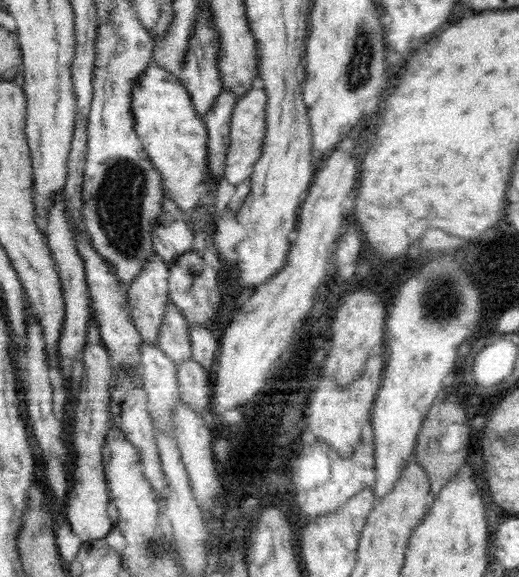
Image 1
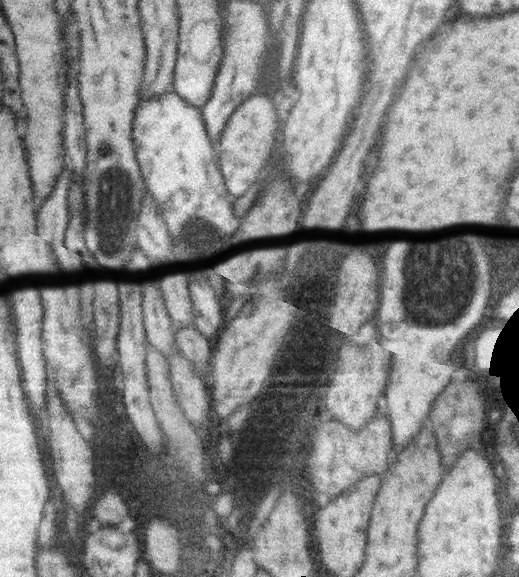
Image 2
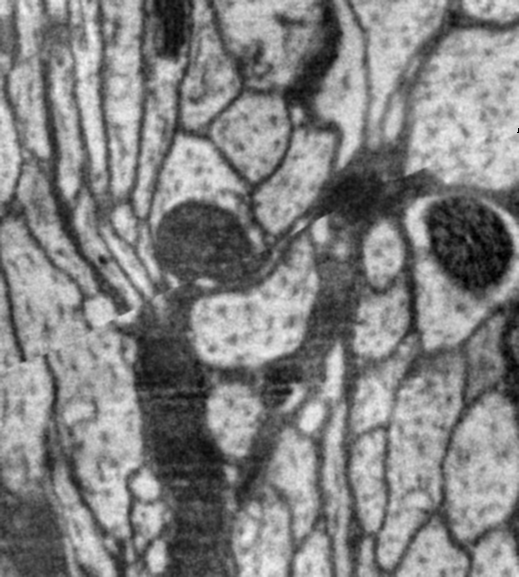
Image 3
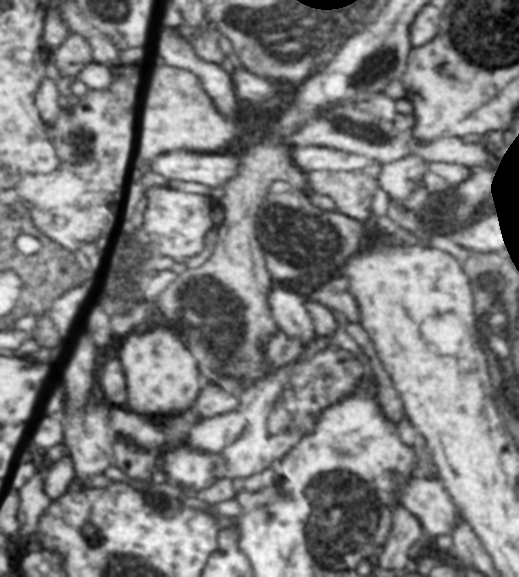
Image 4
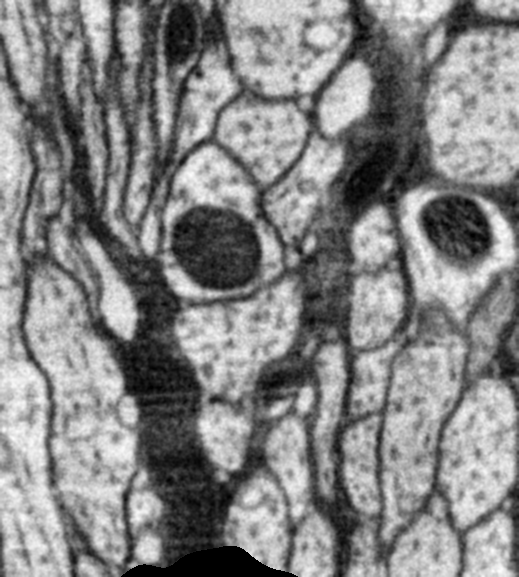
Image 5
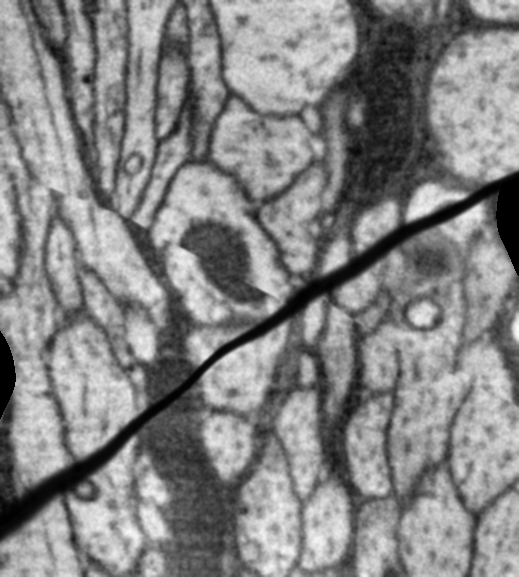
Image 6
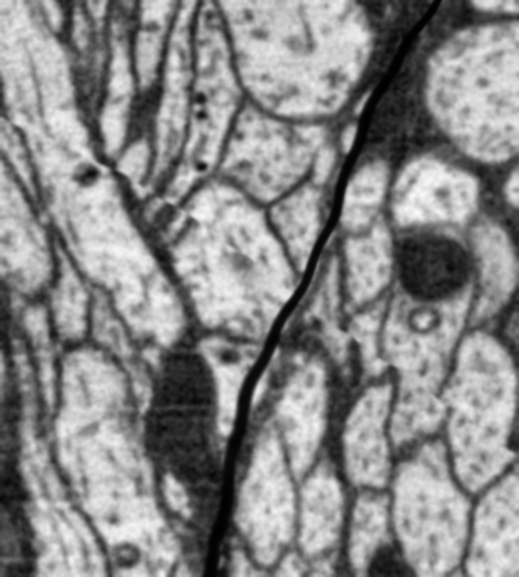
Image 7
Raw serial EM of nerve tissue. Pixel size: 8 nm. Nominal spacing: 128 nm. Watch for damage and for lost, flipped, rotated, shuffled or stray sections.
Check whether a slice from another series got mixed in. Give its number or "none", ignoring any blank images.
4

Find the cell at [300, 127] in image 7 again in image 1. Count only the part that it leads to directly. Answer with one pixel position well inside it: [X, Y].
[249, 122]

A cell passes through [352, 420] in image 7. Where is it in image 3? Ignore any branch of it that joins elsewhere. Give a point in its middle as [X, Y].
[367, 464]

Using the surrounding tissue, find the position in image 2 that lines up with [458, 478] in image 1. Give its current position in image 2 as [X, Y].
[465, 472]

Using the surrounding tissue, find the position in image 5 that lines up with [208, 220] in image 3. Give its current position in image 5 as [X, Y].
[218, 216]

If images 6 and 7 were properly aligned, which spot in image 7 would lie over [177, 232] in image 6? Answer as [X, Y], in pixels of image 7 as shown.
[201, 240]

